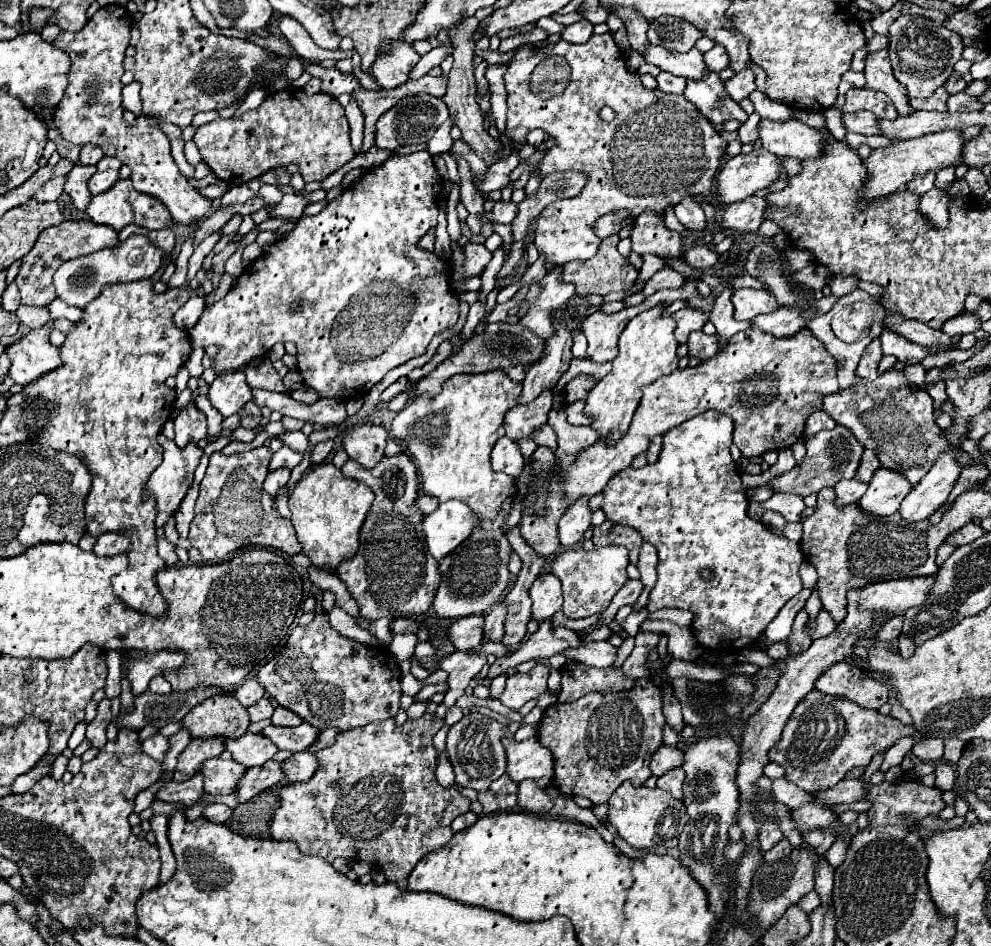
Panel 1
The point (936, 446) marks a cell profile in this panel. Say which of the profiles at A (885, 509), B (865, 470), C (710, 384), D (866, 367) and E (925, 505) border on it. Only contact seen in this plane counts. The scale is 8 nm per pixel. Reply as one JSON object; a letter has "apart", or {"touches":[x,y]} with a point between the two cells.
{"A":{"touches":[899,473]},"B":{"touches":[876,455]},"C":{"touches":[825,394]},"D":{"touches":[870,379]},"E":{"touches":[931,466]}}

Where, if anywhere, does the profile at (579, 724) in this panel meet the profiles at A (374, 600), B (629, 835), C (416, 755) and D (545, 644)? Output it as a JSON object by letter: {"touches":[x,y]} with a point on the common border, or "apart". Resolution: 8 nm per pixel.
{"A":"apart","B":{"touches":[622,783]},"C":"apart","D":"apart"}

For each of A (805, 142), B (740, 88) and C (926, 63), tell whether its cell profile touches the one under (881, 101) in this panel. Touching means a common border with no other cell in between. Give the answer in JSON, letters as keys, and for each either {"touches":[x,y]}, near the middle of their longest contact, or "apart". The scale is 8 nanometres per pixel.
{"A":"apart","B":"apart","C":"apart"}

